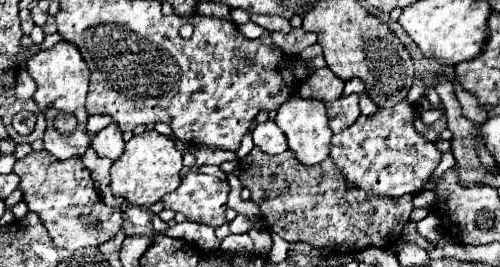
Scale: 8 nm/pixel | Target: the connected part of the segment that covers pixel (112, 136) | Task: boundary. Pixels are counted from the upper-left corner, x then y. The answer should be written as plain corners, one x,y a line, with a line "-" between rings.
111,124
107,128
103,128
101,132
97,132
91,138
91,148
101,156
101,158
109,158
109,160
117,160
125,148
125,142
121,138
121,130
117,124

